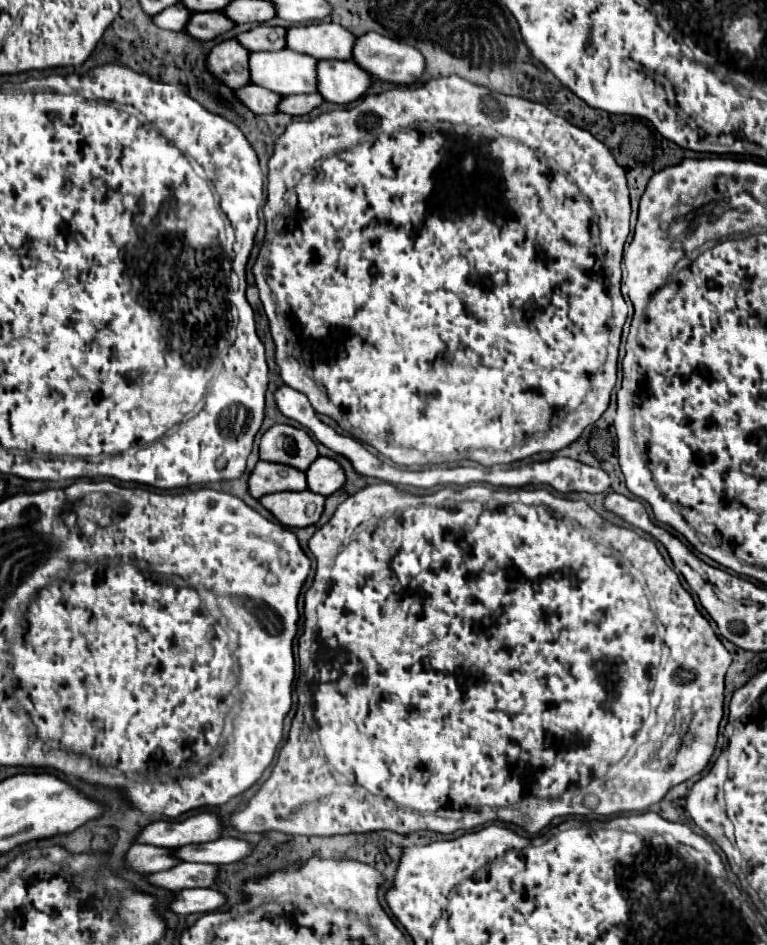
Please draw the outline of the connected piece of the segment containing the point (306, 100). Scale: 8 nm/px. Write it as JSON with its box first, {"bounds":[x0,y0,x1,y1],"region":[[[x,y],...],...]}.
{"bounds":[277,93,323,115],"region":[[[319,93],[287,95],[287,97],[283,97],[283,101],[279,101],[277,111],[287,113],[287,115],[307,115],[309,111],[313,111],[321,103],[323,103],[323,97],[319,97]]]}

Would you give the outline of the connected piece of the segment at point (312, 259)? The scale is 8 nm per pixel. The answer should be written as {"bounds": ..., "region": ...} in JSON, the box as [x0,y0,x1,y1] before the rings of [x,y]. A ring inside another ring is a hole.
{"bounds":[253,75,631,467],"region":[[[455,75],[433,77],[417,89],[395,87],[395,89],[389,89],[389,91],[383,91],[377,95],[365,95],[361,99],[361,103],[355,105],[353,109],[335,109],[329,113],[321,113],[319,117],[315,117],[311,121],[289,123],[285,127],[283,135],[273,145],[273,153],[269,157],[267,179],[269,179],[267,203],[263,207],[263,213],[265,213],[265,221],[267,221],[267,235],[271,235],[271,241],[269,241],[265,259],[253,267],[253,273],[255,273],[255,283],[259,287],[259,297],[261,297],[263,309],[269,319],[271,337],[275,343],[275,363],[279,367],[279,375],[281,375],[283,383],[305,393],[317,413],[329,415],[331,419],[335,419],[340,427],[352,437],[359,441],[365,441],[364,444],[373,445],[381,455],[385,455],[393,463],[405,465],[405,467],[457,461],[456,456],[459,459],[467,457],[471,461],[477,461],[483,467],[493,467],[493,465],[509,465],[513,461],[521,461],[521,459],[527,459],[537,453],[557,453],[559,449],[573,443],[587,425],[595,423],[607,411],[609,395],[611,395],[611,389],[617,380],[617,357],[619,357],[621,329],[623,329],[623,323],[627,317],[627,303],[623,301],[621,291],[619,291],[619,287],[621,287],[621,267],[619,265],[621,265],[623,243],[630,232],[631,205],[629,205],[629,187],[627,187],[623,169],[617,165],[617,161],[613,159],[609,149],[601,141],[597,141],[591,133],[571,125],[567,119],[551,113],[541,103],[535,103],[535,101],[529,101],[523,97],[503,95],[497,91],[489,91],[487,87],[473,85],[467,79],[461,79]],[[435,453],[451,455],[455,459],[441,459],[441,457],[435,457]]]}

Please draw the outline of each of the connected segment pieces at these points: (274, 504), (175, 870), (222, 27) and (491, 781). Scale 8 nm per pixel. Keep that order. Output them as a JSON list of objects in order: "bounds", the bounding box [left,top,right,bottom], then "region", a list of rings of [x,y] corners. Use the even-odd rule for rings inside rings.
[{"bounds":[259,491,325,527],"region":[[[283,491],[265,495],[259,503],[285,527],[309,527],[319,521],[325,497],[311,491]]]},{"bounds":[147,863,217,891],"region":[[[181,863],[167,871],[147,875],[147,883],[161,887],[165,891],[183,891],[195,887],[213,887],[217,877],[217,867],[207,863]]]},{"bounds":[185,13,235,41],"region":[[[193,13],[185,25],[185,33],[199,41],[209,41],[233,27],[235,23],[223,17],[223,13]]]},{"bounds":[221,483,741,839],"region":[[[387,483],[369,485],[347,497],[337,507],[335,515],[311,537],[309,549],[317,559],[317,571],[313,585],[305,595],[305,619],[299,636],[300,671],[295,687],[299,693],[299,709],[291,723],[289,739],[279,751],[271,777],[261,785],[245,809],[229,815],[227,821],[221,821],[225,829],[233,827],[239,833],[281,831],[287,835],[319,837],[369,833],[381,829],[395,833],[427,829],[451,835],[455,831],[467,831],[499,821],[513,823],[531,839],[539,835],[539,831],[555,817],[587,815],[589,797],[597,799],[597,803],[591,807],[595,815],[617,815],[627,811],[643,811],[659,803],[665,793],[674,787],[670,792],[672,801],[677,801],[681,806],[681,785],[687,785],[688,793],[694,785],[691,783],[693,775],[696,775],[696,782],[713,766],[718,756],[713,755],[717,731],[721,734],[724,732],[728,724],[731,697],[741,687],[729,689],[725,671],[731,669],[731,655],[717,639],[717,626],[713,621],[707,621],[710,617],[697,595],[691,597],[683,589],[677,573],[667,565],[672,564],[672,561],[665,547],[638,528],[631,531],[605,521],[581,499],[569,501],[561,497],[567,493],[556,491],[559,495],[553,495],[545,489],[519,489],[515,495],[509,495],[485,489],[481,485],[463,487],[463,491],[442,487],[403,487],[400,489],[410,493],[401,493]],[[481,493],[487,495],[487,499],[479,499]],[[677,601],[685,601],[685,611]]]}]

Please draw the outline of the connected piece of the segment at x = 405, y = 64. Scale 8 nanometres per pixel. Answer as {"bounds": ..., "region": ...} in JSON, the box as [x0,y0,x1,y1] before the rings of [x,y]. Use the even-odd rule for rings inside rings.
{"bounds":[353,33,425,85],"region":[[[365,33],[363,37],[357,37],[355,49],[353,49],[353,61],[363,71],[367,71],[373,79],[381,79],[381,81],[389,81],[389,83],[397,83],[397,85],[411,85],[413,81],[417,81],[421,77],[421,73],[425,69],[423,55],[415,47],[389,39],[379,33]]]}

